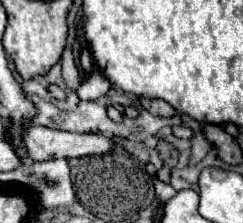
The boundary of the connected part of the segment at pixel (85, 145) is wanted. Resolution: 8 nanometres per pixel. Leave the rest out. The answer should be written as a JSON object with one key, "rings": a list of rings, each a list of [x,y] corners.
{"rings":[[[28,126],[28,138],[24,140],[28,142],[28,154],[32,154],[32,160],[94,156],[108,154],[116,148],[114,140],[100,132],[76,134],[42,126]]]}

